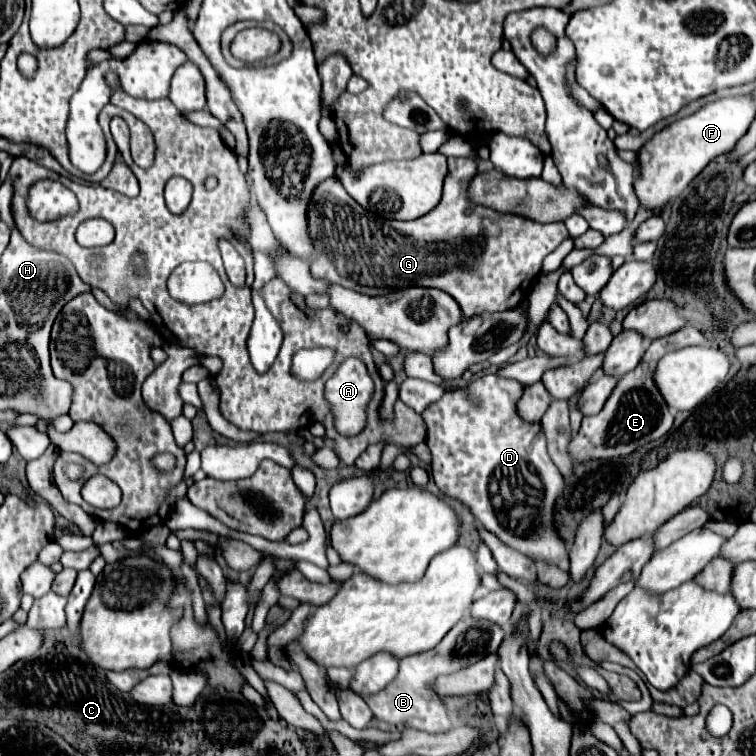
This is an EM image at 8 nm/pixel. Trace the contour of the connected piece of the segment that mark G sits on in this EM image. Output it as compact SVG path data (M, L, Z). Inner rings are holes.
M449 158L447 162L449 174L439 206L411 222L375 218L345 192L337 176L321 182L309 204L309 232L315 242L313 278L367 296L391 294L409 286L439 288L457 300L465 318L515 308L541 272L543 258L569 232L565 224L549 226L469 202L467 186L477 174L477 164L471 158Z

